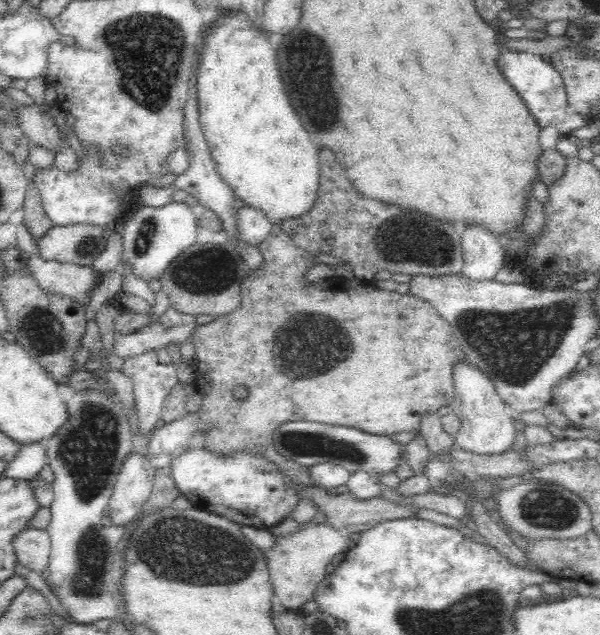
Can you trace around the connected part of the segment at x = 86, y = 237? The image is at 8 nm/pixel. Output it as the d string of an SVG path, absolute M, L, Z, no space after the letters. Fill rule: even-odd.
M94 223L55 225L40 238L41 257L91 267L105 252L104 229Z

